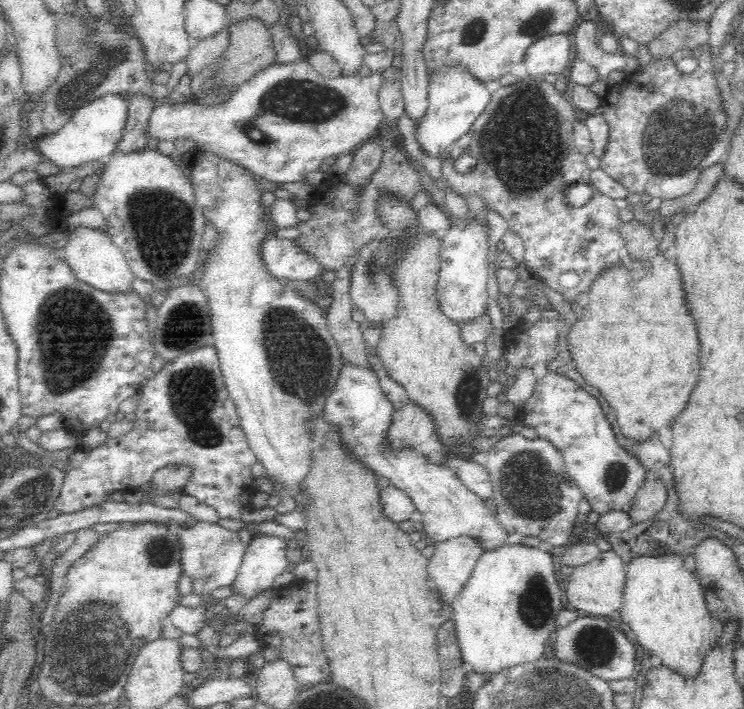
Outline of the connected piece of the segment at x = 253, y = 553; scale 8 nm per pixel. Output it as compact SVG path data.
M256 535L247 546L242 566L240 566L238 577L231 585L233 593L241 597L254 599L263 591L273 589L274 578L283 574L288 568L287 551L292 547L287 539L278 538L278 536Z

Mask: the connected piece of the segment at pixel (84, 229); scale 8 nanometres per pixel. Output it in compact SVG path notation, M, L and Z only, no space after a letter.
M67 226L64 231L68 234L68 241L61 249L76 278L108 292L131 288L133 272L126 262L124 253L112 242L107 232L87 226Z

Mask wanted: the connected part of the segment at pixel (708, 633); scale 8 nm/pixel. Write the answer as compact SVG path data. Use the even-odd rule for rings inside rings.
M678 553L664 555L649 555L632 558L626 565L626 584L623 601L618 610L623 622L635 632L640 647L649 653L655 654L662 664L672 670L681 672L687 678L698 674L705 655L712 646L712 630L716 624L708 610L707 602L700 585L698 573L692 574L684 559L686 556Z

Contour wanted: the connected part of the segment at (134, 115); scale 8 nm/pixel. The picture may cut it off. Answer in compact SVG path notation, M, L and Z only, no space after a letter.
M134 93L128 96L128 116L123 128L122 138L118 141L115 150L128 152L144 148L150 140L149 120L154 112L154 98L148 93Z

